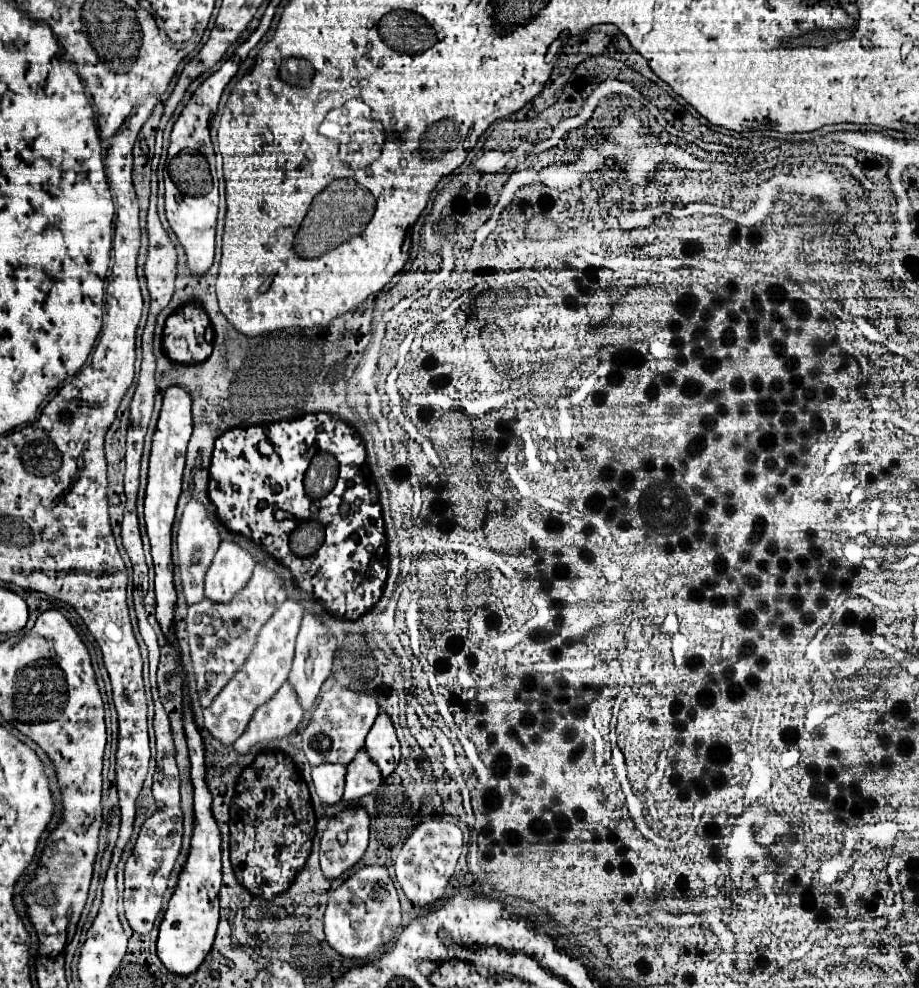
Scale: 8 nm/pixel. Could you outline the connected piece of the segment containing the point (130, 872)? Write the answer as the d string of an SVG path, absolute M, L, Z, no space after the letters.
M151 685L151 689L153 689L153 701L155 701L153 727L157 737L157 769L153 773L153 799L157 803L157 811L151 817L147 817L145 823L141 825L137 843L133 847L133 857L125 861L125 917L131 929L139 935L147 935L153 929L153 923L161 909L163 893L167 889L169 873L181 849L181 835L183 835L183 813L179 807L179 771L175 763L171 725L159 701L157 685Z

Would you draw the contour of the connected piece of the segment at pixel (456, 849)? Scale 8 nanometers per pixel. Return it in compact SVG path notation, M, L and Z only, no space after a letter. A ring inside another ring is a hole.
M431 819L431 821L421 823L411 833L411 837L405 841L405 845L401 847L401 851L395 859L397 881L411 903L425 907L425 905L439 901L445 895L449 879L450 885L464 883L456 882L453 876L451 878L455 865L457 865L457 859L461 855L461 847L463 847L463 833L455 823L449 823L449 821Z

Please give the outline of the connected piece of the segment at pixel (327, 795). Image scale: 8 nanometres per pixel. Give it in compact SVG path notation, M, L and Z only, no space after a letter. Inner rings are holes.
M323 763L313 767L313 783L315 789L319 793L319 797L323 799L323 803L333 805L337 801L341 801L343 797L343 785L345 785L345 769L343 765L335 763Z

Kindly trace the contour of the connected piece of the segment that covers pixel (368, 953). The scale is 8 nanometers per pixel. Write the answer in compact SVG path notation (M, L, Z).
M367 865L355 871L335 891L331 891L325 909L325 937L329 945L343 957L369 959L381 947L387 947L401 925L401 909L397 889L385 867Z

